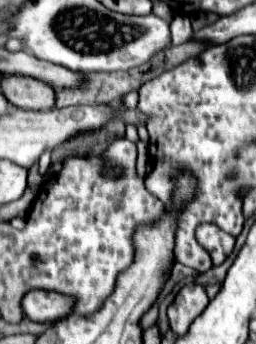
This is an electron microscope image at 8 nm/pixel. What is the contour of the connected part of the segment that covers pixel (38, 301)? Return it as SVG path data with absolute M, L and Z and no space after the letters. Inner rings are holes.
M28 291L28 295L24 295L22 299L22 309L24 315L32 321L38 323L46 323L46 321L60 321L64 317L68 317L72 313L76 305L74 297L56 293L56 291Z

